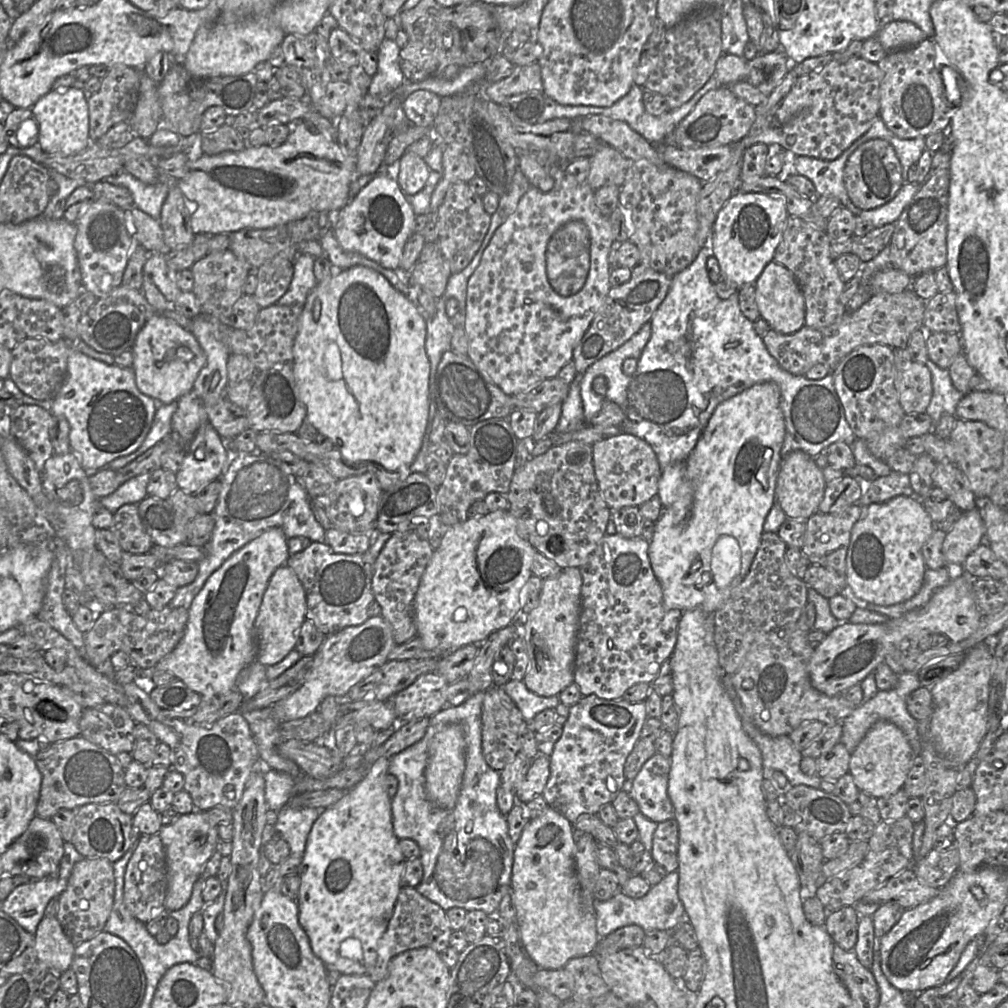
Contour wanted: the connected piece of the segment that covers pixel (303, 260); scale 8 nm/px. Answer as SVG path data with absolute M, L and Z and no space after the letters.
M300 254L295 259L290 285L277 304L291 306L305 303L308 294L318 283L313 272L314 260L310 254Z

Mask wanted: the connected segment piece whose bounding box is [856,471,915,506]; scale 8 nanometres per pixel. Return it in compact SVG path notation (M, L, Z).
M892 471L866 484L862 496L856 503L860 506L868 506L886 502L899 495L915 496L910 485L909 474Z

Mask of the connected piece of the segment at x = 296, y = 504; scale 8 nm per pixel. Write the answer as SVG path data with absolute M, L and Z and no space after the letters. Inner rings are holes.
M257 450L253 453L238 453L231 457L219 480L220 493L210 513L215 521L212 537L204 546L203 559L197 562L199 571L195 580L177 588L174 598L167 605L171 608L189 609L213 572L237 550L271 528L280 528L287 539L306 537L312 542L326 543L325 529L313 515L307 491L285 464Z

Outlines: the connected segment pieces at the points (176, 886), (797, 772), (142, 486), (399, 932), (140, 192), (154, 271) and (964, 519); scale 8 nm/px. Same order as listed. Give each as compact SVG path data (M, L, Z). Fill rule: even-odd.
M194 809L190 813L180 815L174 823L162 826L158 835L164 845L167 866L167 894L164 907L168 911L179 910L190 900L195 882L216 851L216 844L220 839L217 826L210 825L205 811Z
M724 674L722 676L722 685L733 702L733 705L740 717L743 730L754 741L760 750L762 755L762 764L765 771L777 770L782 772L786 776L789 786L806 785L812 788L820 789L821 778L818 775L808 776L801 771L800 762L803 758L801 755L801 750L795 747L788 735L770 736L761 732L757 728L750 716L745 711L741 699L731 682L731 676L732 675L730 674Z
M150 472L137 475L125 481L110 495L99 498L99 502L112 514L125 504L139 504L148 496L147 485L149 479Z
M402 887L388 929L379 940L377 960L370 972L372 981L377 984L383 980L391 961L405 951L428 947L441 954L448 948L452 932L444 909L420 894L416 887Z
M158 167L159 178L155 184L145 184L132 174L122 170L103 181L127 188L134 200L134 206L159 221L162 205L167 197L169 188L177 184L177 180Z
M163 254L152 255L143 266L143 275L152 280L169 303L182 293L177 286L177 272L168 267Z
M978 507L962 512L943 542L946 567L961 567L966 557L984 542L985 532L986 527Z

